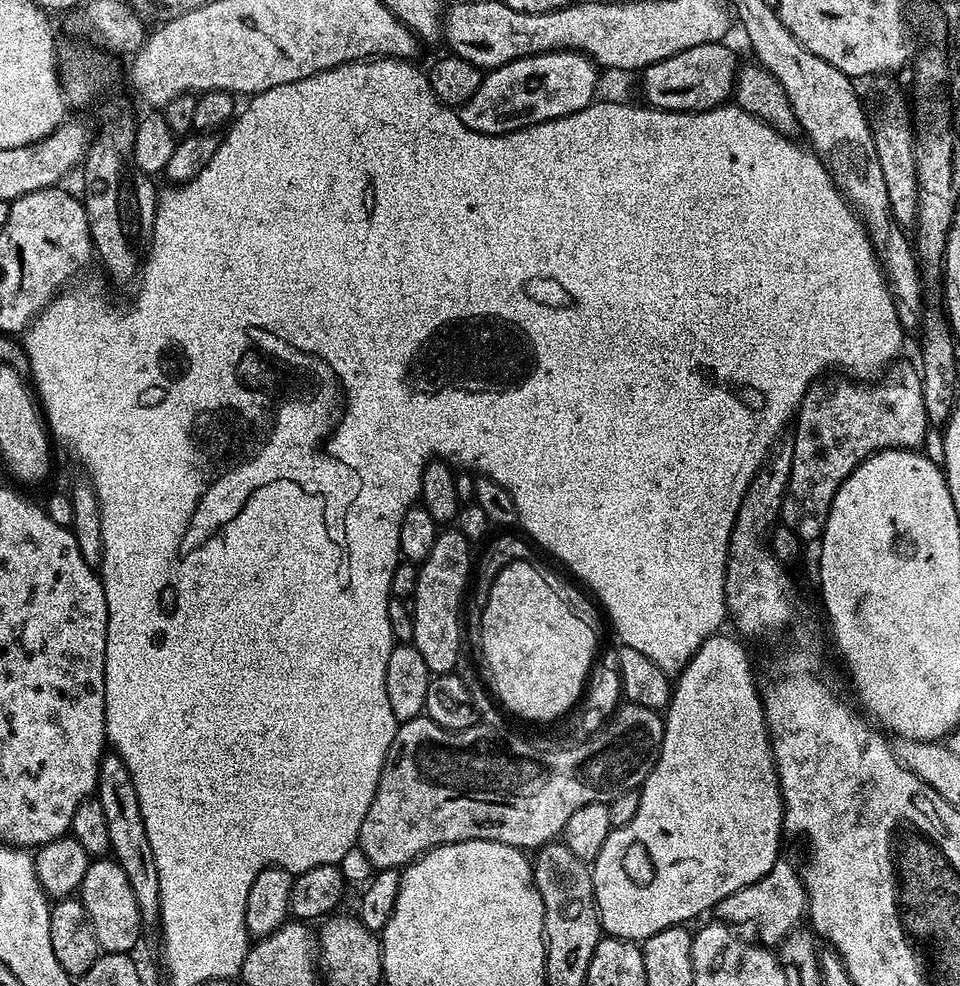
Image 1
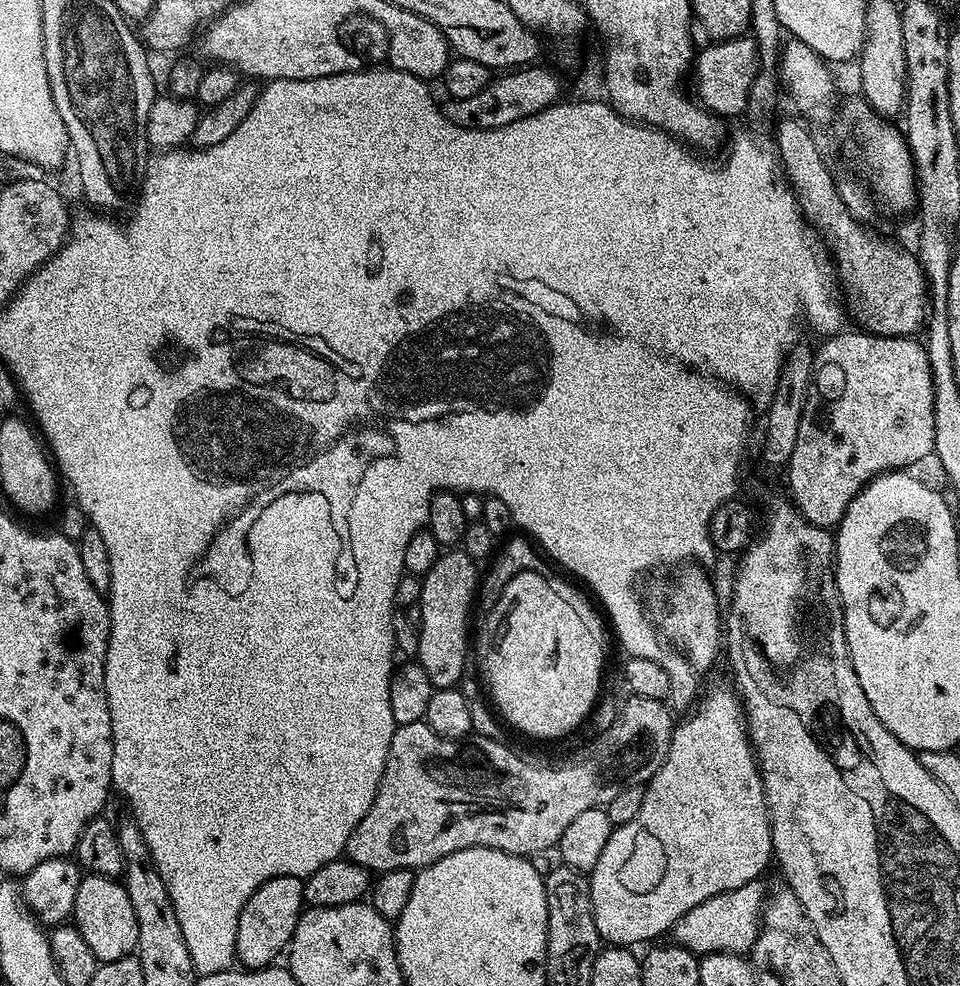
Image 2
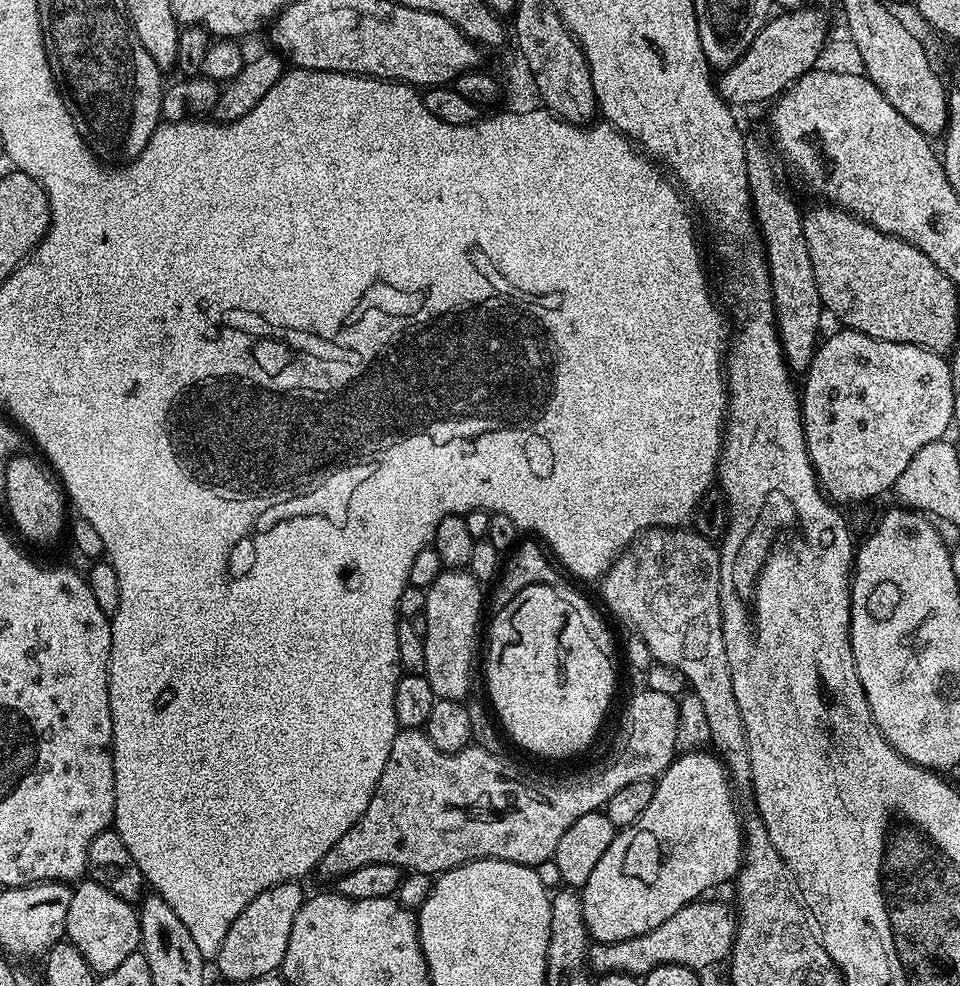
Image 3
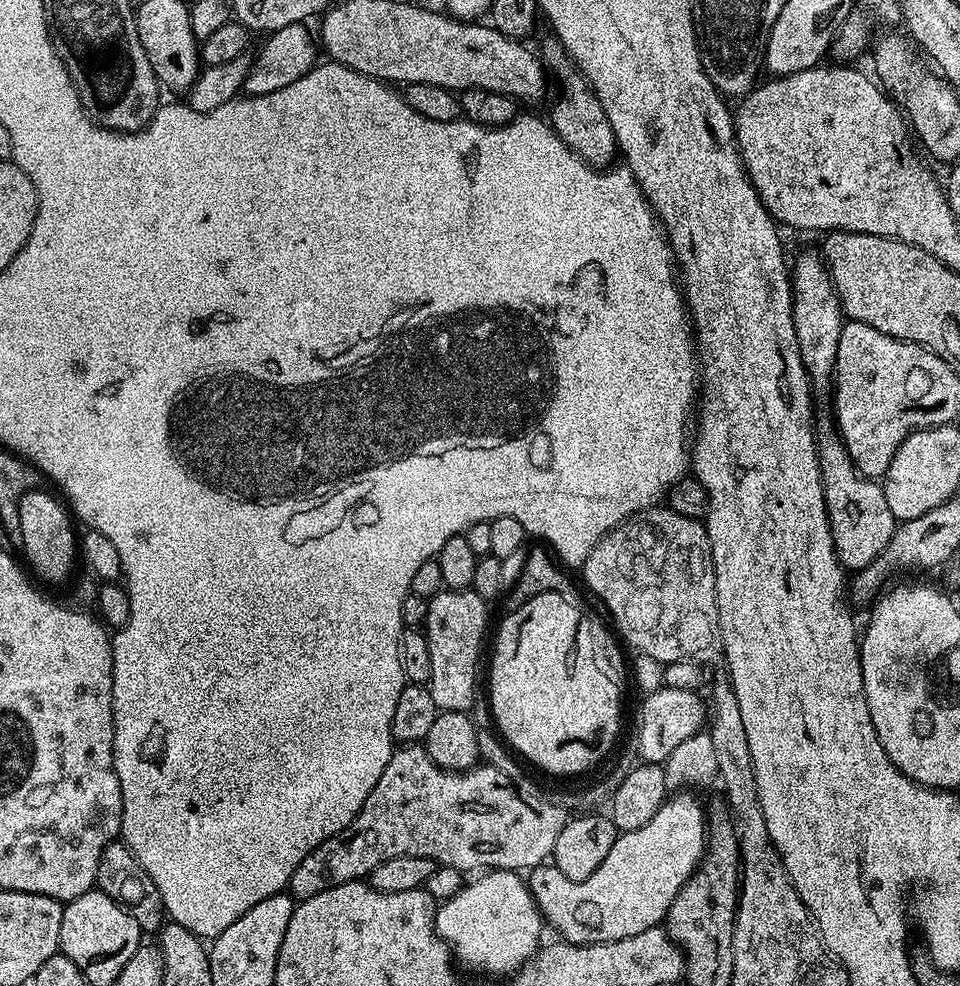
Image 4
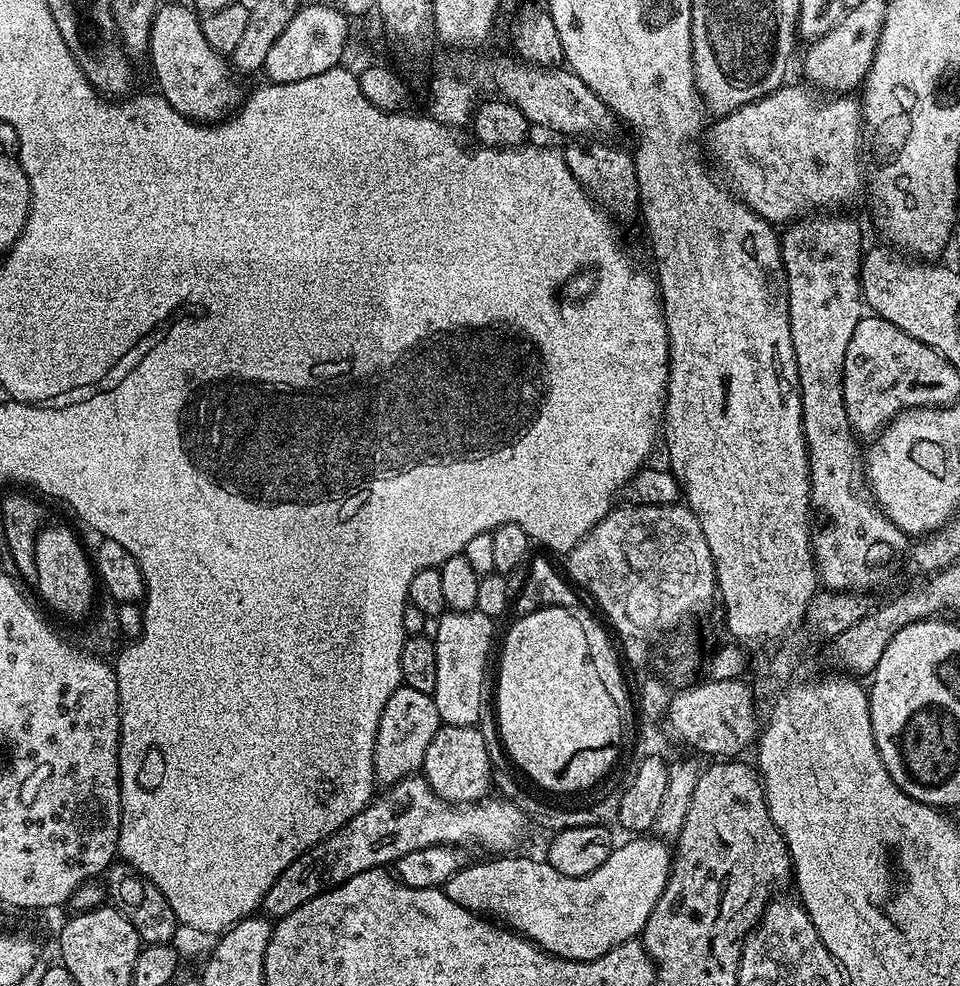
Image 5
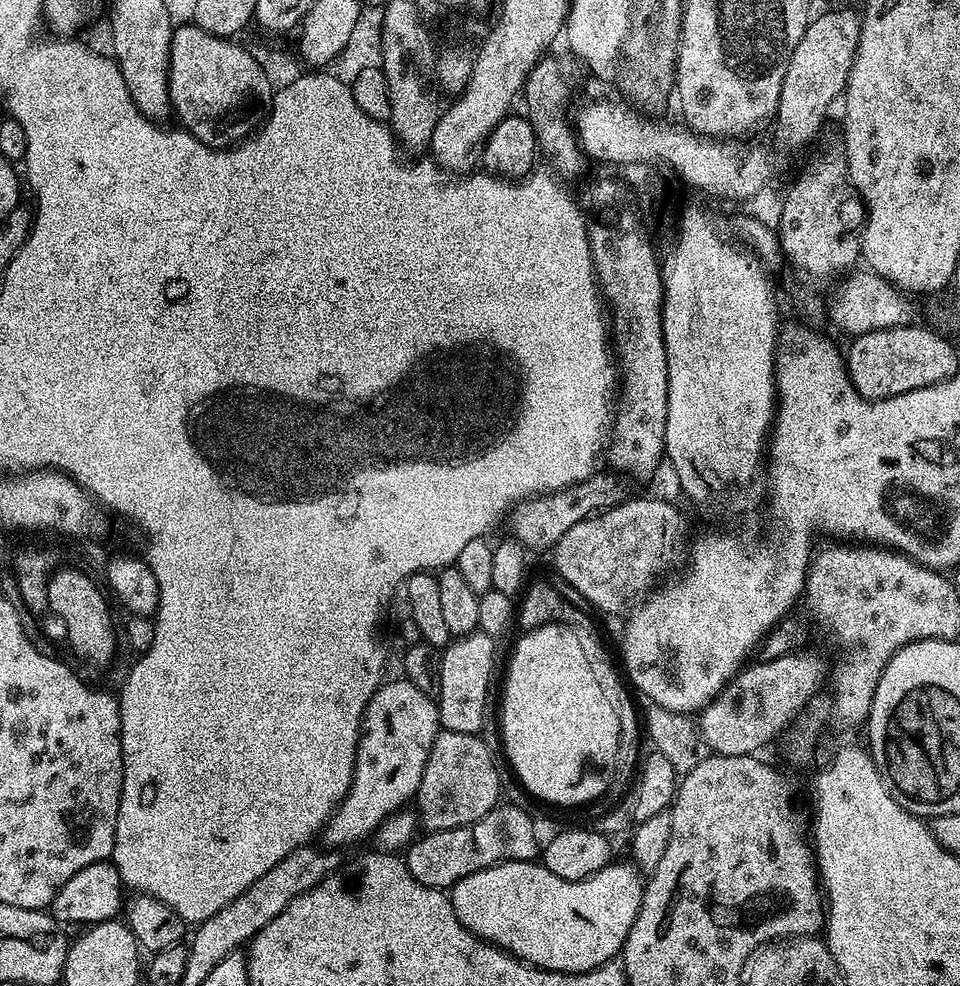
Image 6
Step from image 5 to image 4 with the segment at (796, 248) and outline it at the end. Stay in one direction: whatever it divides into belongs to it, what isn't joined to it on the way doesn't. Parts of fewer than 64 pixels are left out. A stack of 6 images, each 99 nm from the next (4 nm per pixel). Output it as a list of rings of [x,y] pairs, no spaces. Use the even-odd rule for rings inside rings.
[[[819,251],[802,253],[797,258],[796,264],[794,260],[790,268],[790,279],[792,281],[792,317],[800,347],[800,357],[804,363],[804,369],[808,371],[813,393],[817,397],[824,395],[827,397],[834,388],[838,342],[842,338],[842,330],[846,323],[844,309],[840,306],[836,287],[832,285],[826,261]],[[828,419],[821,424],[819,421],[818,428],[820,433],[816,453],[820,459],[820,481],[824,487],[826,514],[834,538],[836,556],[845,570],[859,570],[874,562],[878,554],[882,554],[882,550],[896,533],[898,521],[890,510],[888,495],[884,493],[883,487],[875,479],[862,475],[854,466],[839,435],[833,431],[833,421]]]

